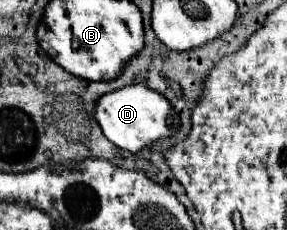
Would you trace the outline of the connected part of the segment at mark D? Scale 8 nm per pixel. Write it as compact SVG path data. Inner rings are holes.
M145 85L121 87L117 91L111 91L103 97L99 97L95 103L95 119L97 119L103 135L111 143L115 143L117 147L131 151L131 153L139 153L149 143L153 143L161 137L169 137L173 133L173 129L177 127L177 115L173 111L173 107L169 105L169 101L161 93L155 93L153 89L149 89Z

